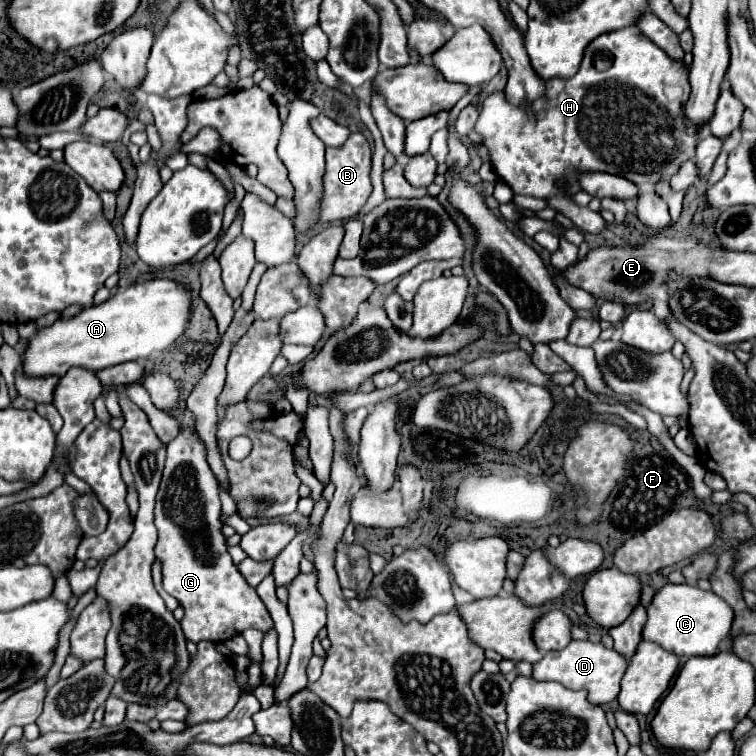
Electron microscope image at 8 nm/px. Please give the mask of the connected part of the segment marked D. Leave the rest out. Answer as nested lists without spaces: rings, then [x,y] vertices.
[[[571,641],[561,651],[549,651],[543,655],[539,663],[533,665],[533,677],[537,681],[557,681],[567,689],[585,689],[587,699],[593,705],[609,703],[619,693],[619,679],[623,677],[623,671],[627,669],[629,661],[617,653],[615,649],[607,649],[603,643],[591,643],[591,641]]]

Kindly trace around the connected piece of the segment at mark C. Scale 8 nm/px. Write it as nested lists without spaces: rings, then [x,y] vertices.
[[[667,583],[653,595],[647,607],[647,623],[643,625],[643,639],[659,643],[663,649],[675,655],[687,655],[687,657],[713,655],[717,653],[719,641],[729,635],[731,623],[733,623],[731,607],[713,591],[701,591],[699,587],[691,587],[687,583],[681,585]]]

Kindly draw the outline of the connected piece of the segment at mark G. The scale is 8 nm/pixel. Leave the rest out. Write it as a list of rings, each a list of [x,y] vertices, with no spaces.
[[[181,431],[167,443],[167,459],[155,505],[155,527],[159,531],[155,555],[163,563],[163,587],[185,609],[181,629],[189,641],[209,639],[223,643],[249,627],[263,633],[273,627],[263,601],[239,573],[227,551],[227,537],[221,533],[217,481],[207,465],[203,443],[187,431]]]

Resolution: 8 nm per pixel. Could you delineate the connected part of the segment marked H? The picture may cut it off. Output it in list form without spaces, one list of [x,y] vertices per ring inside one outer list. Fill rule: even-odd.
[[[631,25],[627,29],[617,29],[617,31],[605,33],[603,37],[593,39],[589,43],[589,47],[585,49],[585,57],[583,57],[583,63],[581,63],[581,69],[577,71],[577,75],[571,77],[571,79],[559,79],[559,77],[547,79],[545,81],[545,93],[543,93],[543,97],[535,99],[529,105],[513,105],[513,103],[509,103],[503,91],[495,91],[489,97],[485,97],[481,115],[479,115],[477,125],[475,125],[475,131],[483,137],[481,143],[489,151],[489,159],[491,159],[491,165],[493,165],[497,177],[501,177],[515,191],[515,195],[531,195],[531,197],[541,197],[541,199],[549,199],[551,195],[575,195],[579,191],[579,179],[577,179],[577,175],[579,173],[593,173],[593,171],[621,175],[621,177],[633,181],[635,185],[643,185],[643,183],[655,185],[655,183],[659,183],[663,179],[669,179],[669,177],[677,175],[677,171],[681,169],[681,165],[685,161],[689,161],[689,159],[695,157],[695,149],[697,149],[697,143],[699,143],[699,131],[701,131],[701,127],[695,125],[691,119],[687,119],[685,113],[683,113],[683,107],[685,107],[685,103],[689,99],[689,93],[691,93],[687,77],[689,77],[689,67],[683,61],[671,59],[663,49],[659,49],[653,41],[649,41],[641,33],[641,29],[637,25]],[[597,51],[609,51],[613,55],[613,65],[607,71],[597,71],[593,67],[593,55]]]

